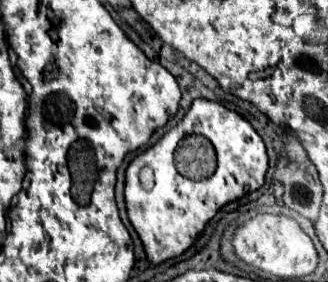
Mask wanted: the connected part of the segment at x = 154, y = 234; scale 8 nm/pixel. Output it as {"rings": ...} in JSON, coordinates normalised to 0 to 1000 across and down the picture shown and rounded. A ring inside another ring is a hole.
{"rings":[[[591,351],[555,429],[524,450],[476,514],[421,550],[384,599],[384,741],[396,791],[439,862],[451,926],[494,933],[518,911],[555,904],[677,727],[793,670],[805,656],[811,606],[817,550],[805,500],[780,472],[780,457],[738,408],[689,387],[677,365],[640,351]],[[585,472],[634,486],[665,550],[665,599],[646,628],[616,642],[555,628],[530,578],[537,507],[561,479]],[[433,592],[457,592],[470,606],[476,649],[463,677],[439,677],[427,663],[421,613]]]}

